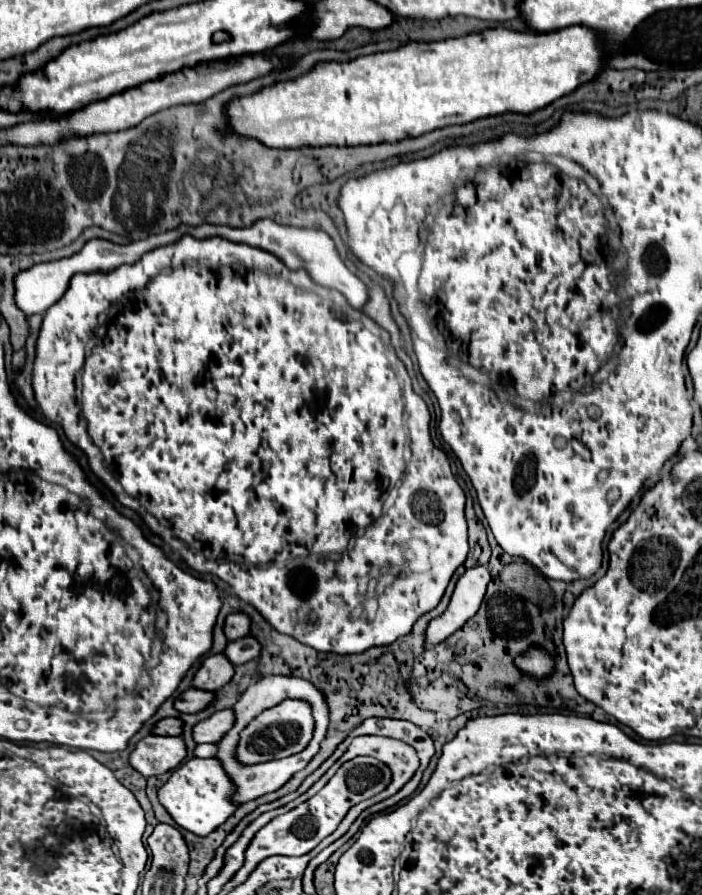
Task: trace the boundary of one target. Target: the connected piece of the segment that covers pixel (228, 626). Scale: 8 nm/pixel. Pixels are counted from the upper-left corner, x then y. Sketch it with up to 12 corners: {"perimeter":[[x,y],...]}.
{"perimeter":[[231,613],[225,619],[229,641],[247,635],[247,615]]}

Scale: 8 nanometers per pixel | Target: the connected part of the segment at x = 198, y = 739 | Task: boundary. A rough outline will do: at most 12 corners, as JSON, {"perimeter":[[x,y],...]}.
{"perimeter":[[231,709],[193,727],[195,743],[219,741],[235,723]]}

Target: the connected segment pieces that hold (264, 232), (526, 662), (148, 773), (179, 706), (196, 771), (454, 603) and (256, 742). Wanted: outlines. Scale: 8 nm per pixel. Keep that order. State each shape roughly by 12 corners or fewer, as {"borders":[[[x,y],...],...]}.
{"borders":[[[259,219],[217,235],[271,251],[355,309],[367,285],[347,269],[323,229]],[[529,647],[515,657],[515,667],[533,679],[555,671],[543,647]],[[143,737],[129,765],[143,777],[185,759],[181,737]],[[187,689],[175,699],[179,713],[197,713],[207,707],[213,693]],[[193,757],[157,797],[179,827],[207,837],[237,809],[223,767]],[[487,567],[461,575],[445,613],[429,621],[425,647],[443,643],[477,613]],[[283,701],[241,733],[241,765],[295,755],[313,735],[311,707]]]}

